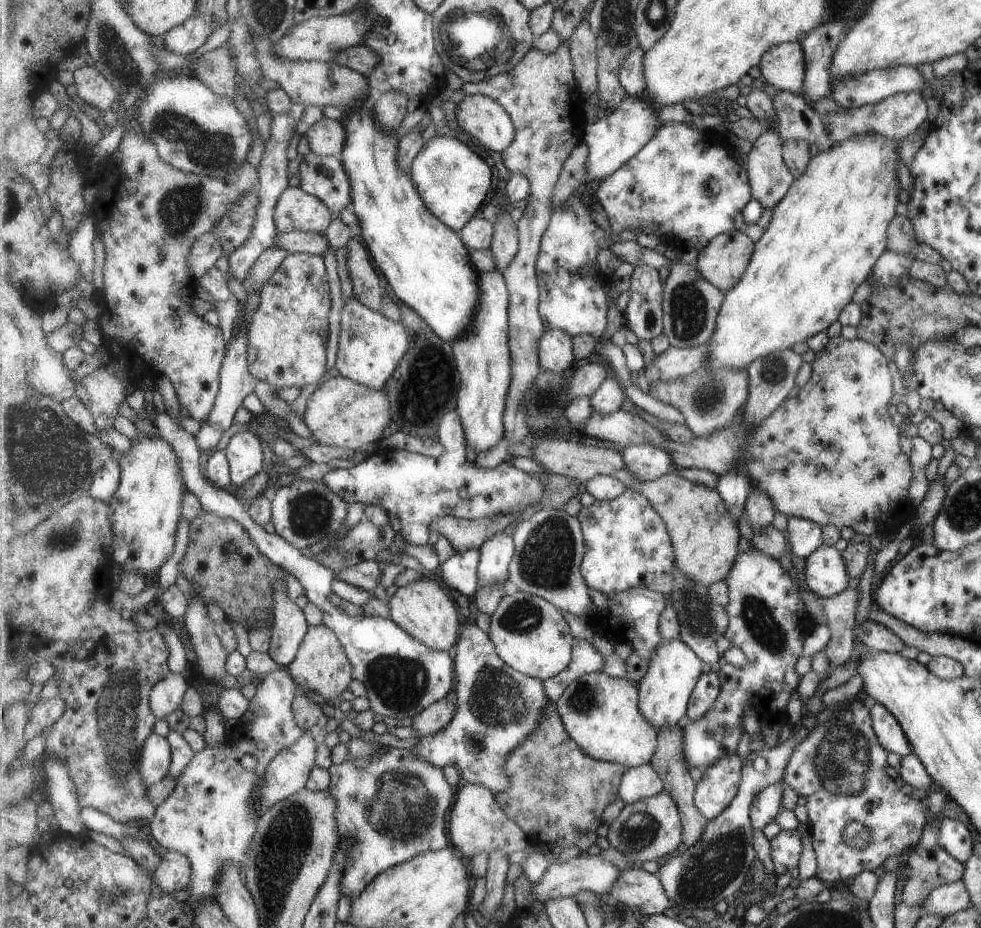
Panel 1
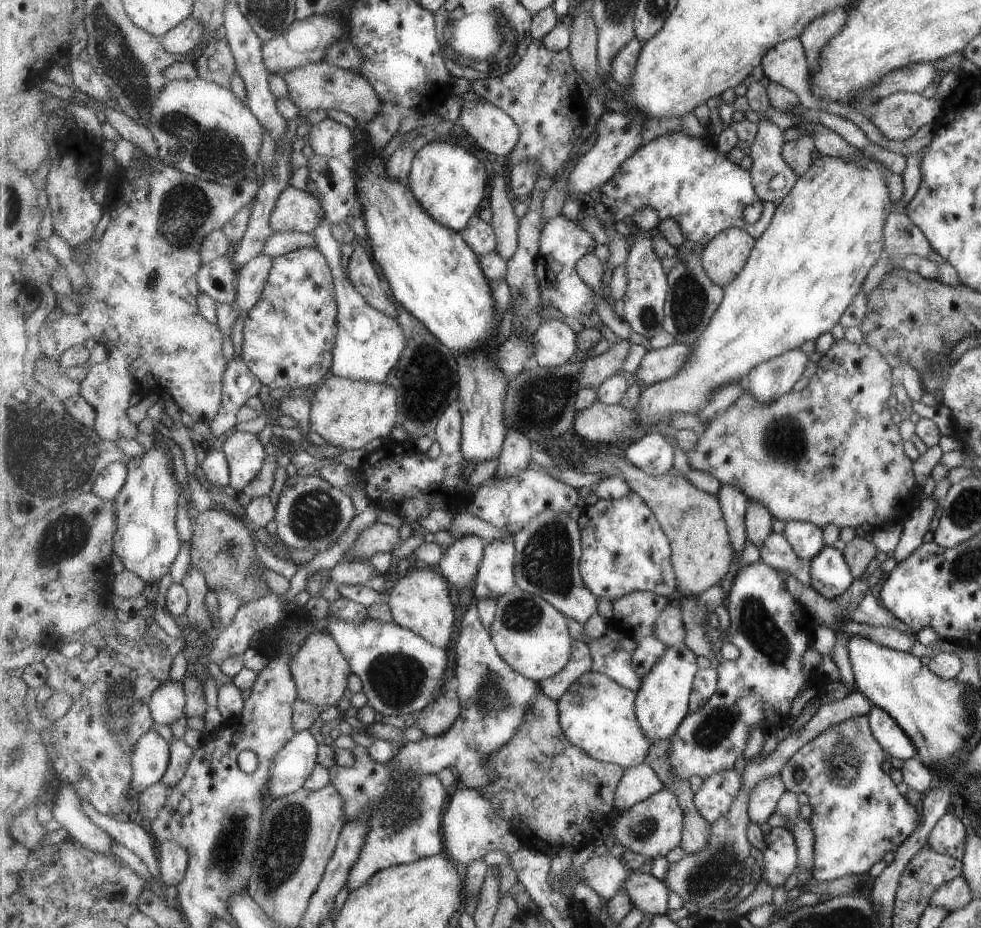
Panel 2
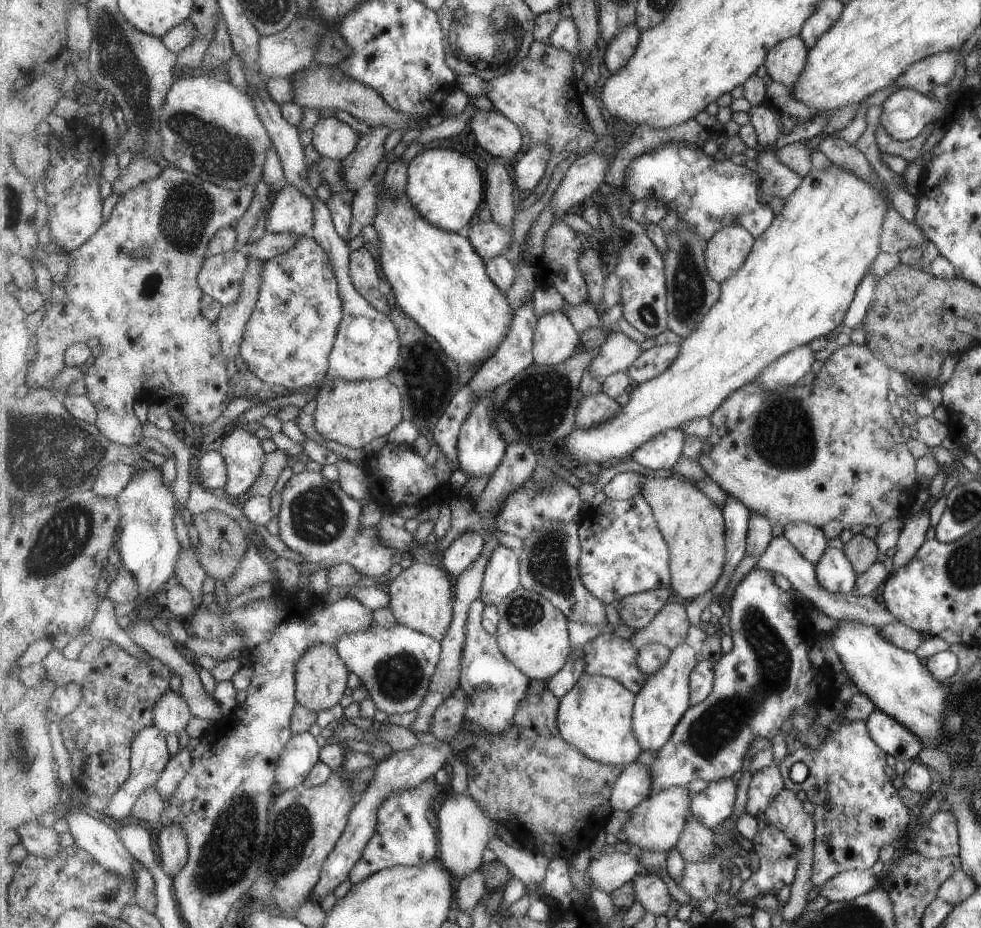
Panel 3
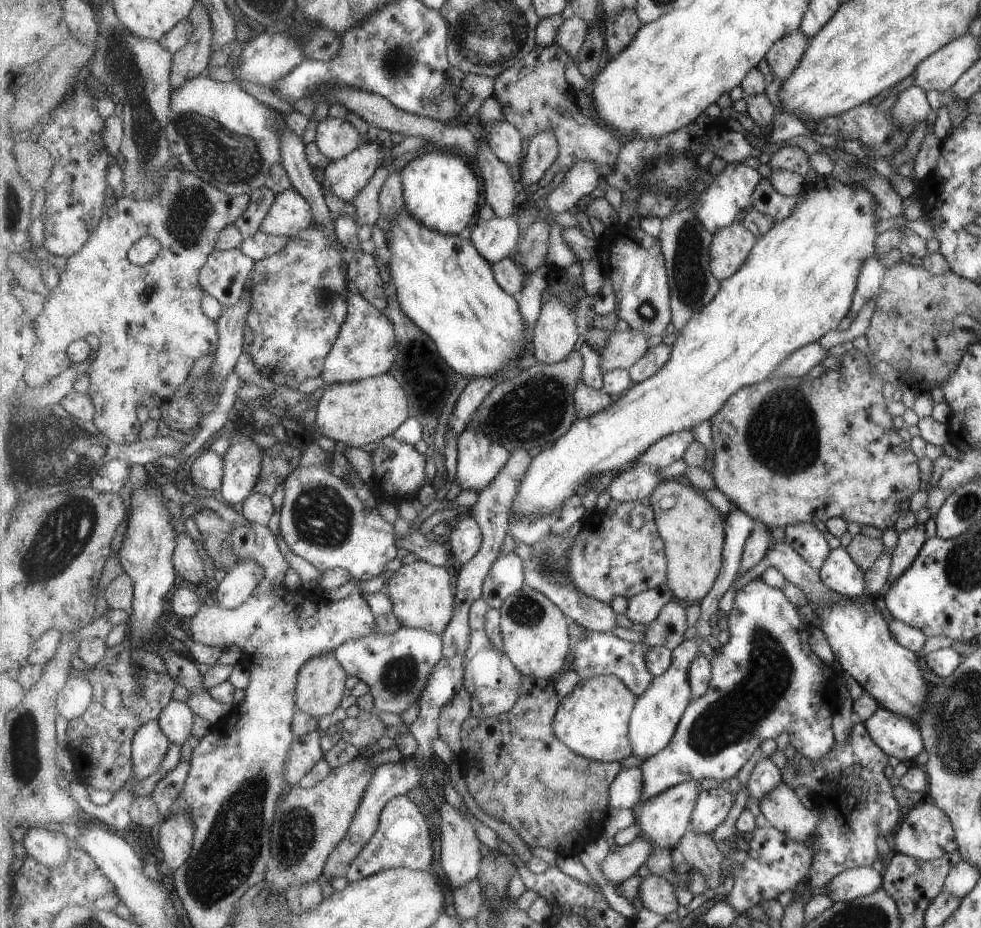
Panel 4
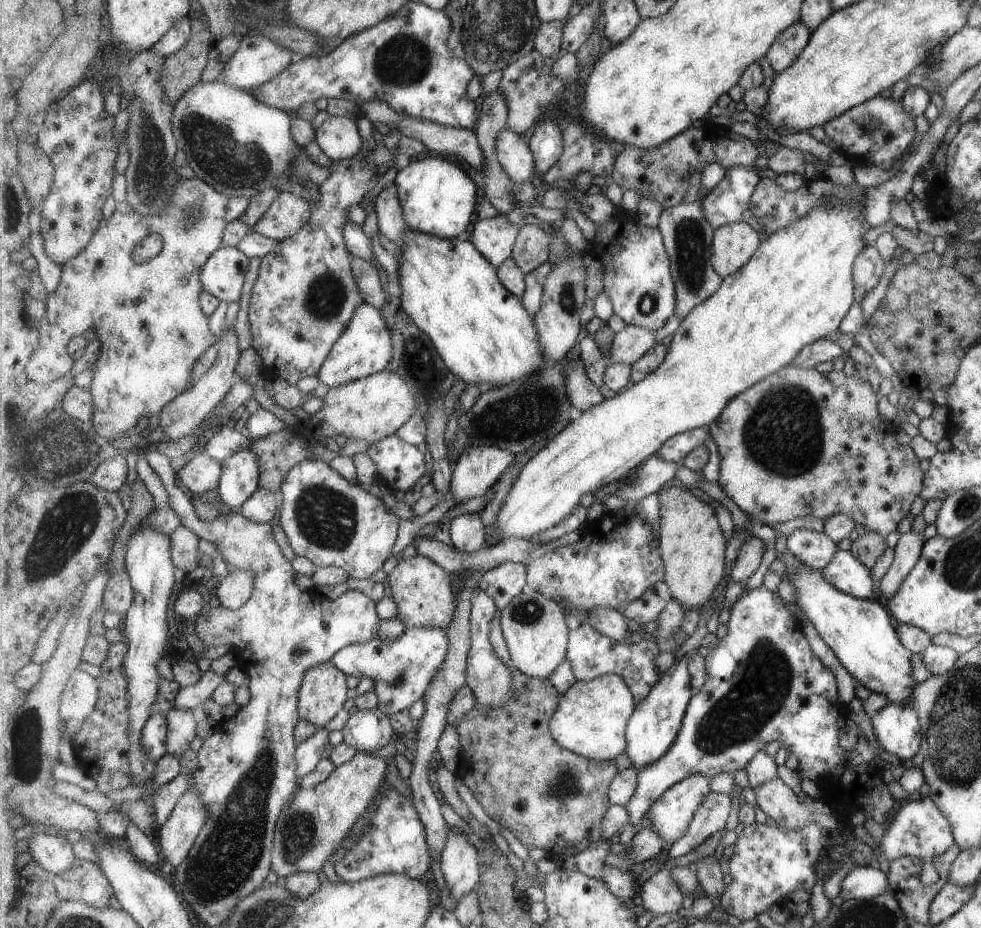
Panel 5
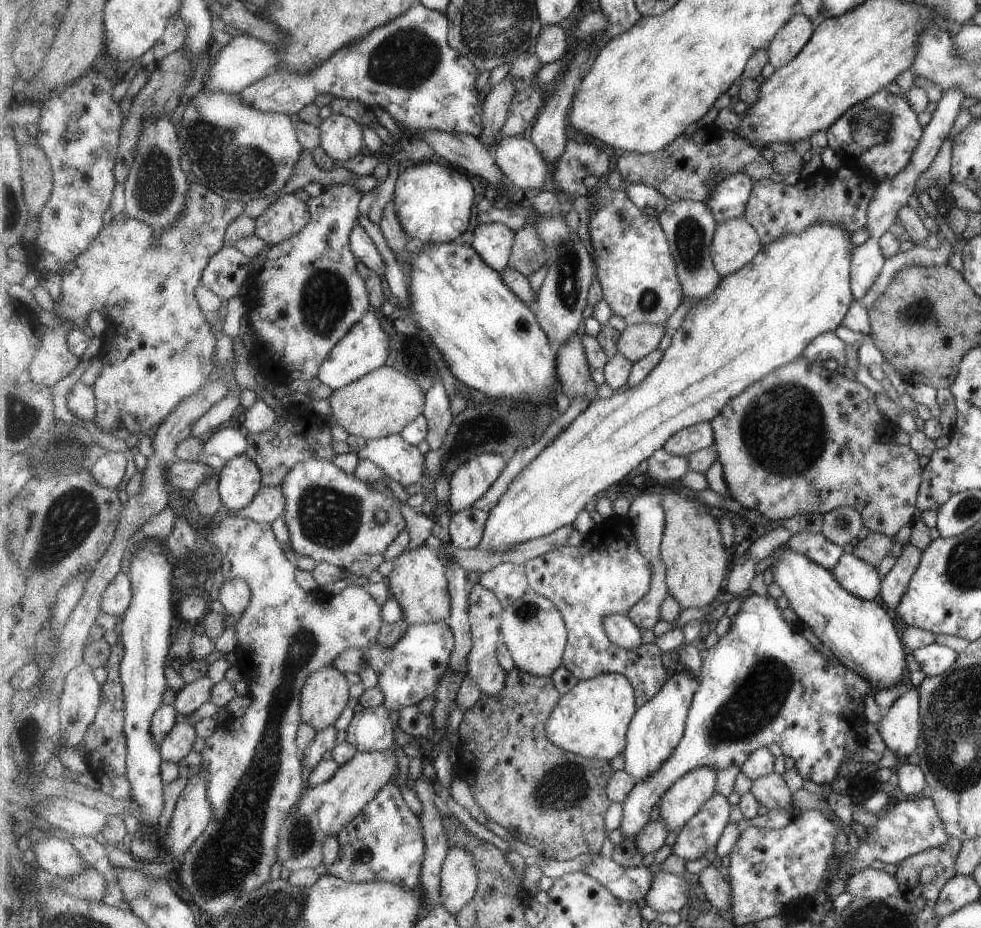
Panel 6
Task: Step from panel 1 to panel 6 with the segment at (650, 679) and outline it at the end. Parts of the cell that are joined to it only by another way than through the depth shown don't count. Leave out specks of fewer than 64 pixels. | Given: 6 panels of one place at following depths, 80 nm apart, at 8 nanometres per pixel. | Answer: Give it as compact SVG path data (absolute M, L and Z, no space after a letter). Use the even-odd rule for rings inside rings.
M687 670L671 672L665 686L649 702L637 709L628 730L628 743L624 752L625 769L636 778L637 783L659 770L679 746L698 687L697 679Z

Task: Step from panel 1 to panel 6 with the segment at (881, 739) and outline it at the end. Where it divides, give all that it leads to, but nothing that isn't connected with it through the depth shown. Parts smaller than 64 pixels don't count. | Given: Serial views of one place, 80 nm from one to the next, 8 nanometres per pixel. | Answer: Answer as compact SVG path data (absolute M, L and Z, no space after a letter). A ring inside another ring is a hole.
M916 688L901 693L888 709L882 712L882 717L875 726L886 747L896 756L905 756L915 751L921 741L923 720L920 718L920 699Z

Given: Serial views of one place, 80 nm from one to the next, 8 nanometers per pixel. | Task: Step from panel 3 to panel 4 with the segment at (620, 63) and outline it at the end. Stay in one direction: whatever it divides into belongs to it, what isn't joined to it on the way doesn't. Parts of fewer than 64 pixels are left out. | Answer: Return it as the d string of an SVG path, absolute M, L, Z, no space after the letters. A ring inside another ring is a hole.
M625 10L615 22L606 23L605 44L610 58L615 58L623 50L627 50L637 38L642 26L636 10Z

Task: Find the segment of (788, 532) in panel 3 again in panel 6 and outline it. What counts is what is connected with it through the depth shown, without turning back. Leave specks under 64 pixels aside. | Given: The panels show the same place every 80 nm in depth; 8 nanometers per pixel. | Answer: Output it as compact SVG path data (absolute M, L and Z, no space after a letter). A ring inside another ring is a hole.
M801 531L790 537L787 548L812 559L819 566L832 570L832 566L841 556L841 545L829 542L821 533Z

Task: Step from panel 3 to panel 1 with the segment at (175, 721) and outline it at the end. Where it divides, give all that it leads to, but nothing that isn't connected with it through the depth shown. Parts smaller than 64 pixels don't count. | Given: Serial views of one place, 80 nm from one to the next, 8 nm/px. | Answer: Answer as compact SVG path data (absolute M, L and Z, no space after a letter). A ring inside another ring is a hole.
M171 671L163 680L159 680L150 695L150 706L157 720L165 719L175 710L181 710L189 689L185 676L180 673Z

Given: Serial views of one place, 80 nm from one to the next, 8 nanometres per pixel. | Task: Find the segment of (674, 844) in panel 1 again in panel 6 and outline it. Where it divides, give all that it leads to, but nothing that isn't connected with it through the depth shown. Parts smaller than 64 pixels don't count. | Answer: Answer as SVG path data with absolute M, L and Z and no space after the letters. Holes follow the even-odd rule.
M698 767L680 778L660 800L659 818L665 820L670 831L683 830L684 826L701 810L704 804L716 793L718 772L711 767Z

